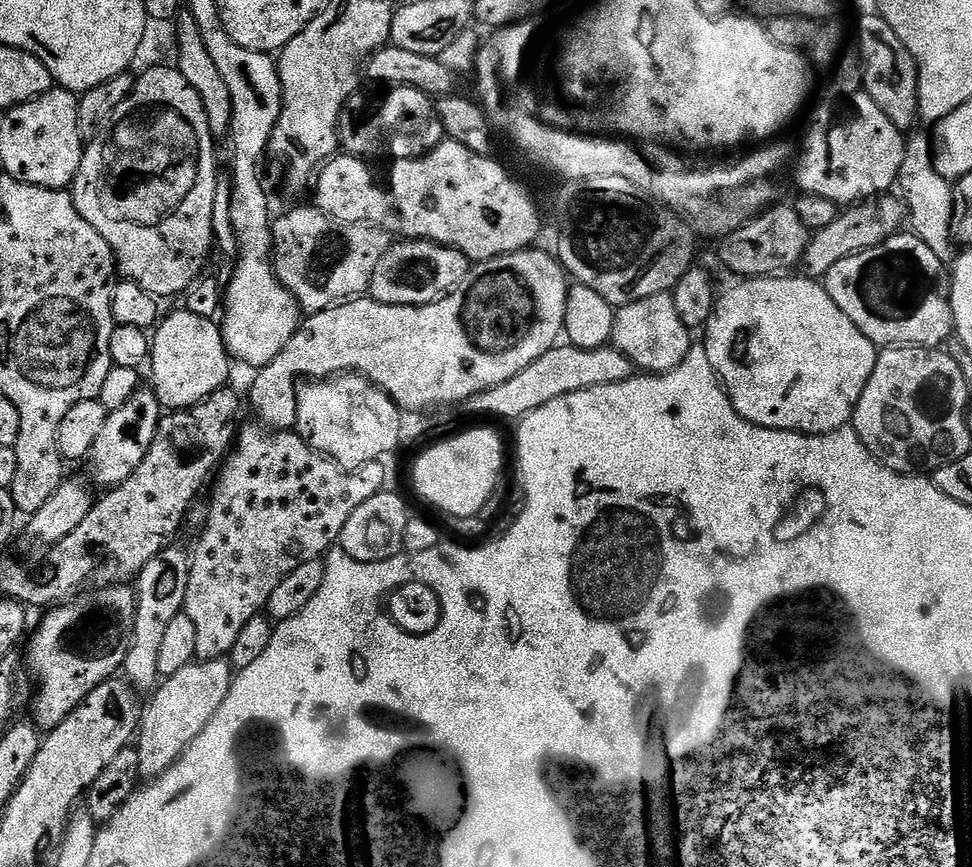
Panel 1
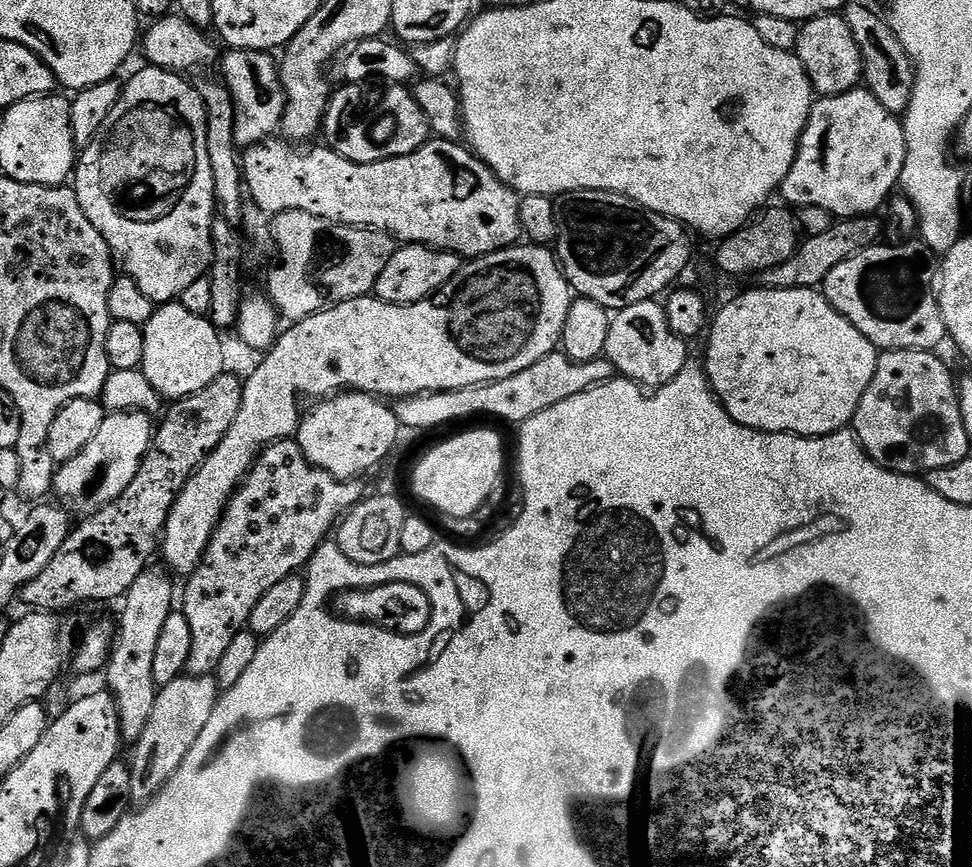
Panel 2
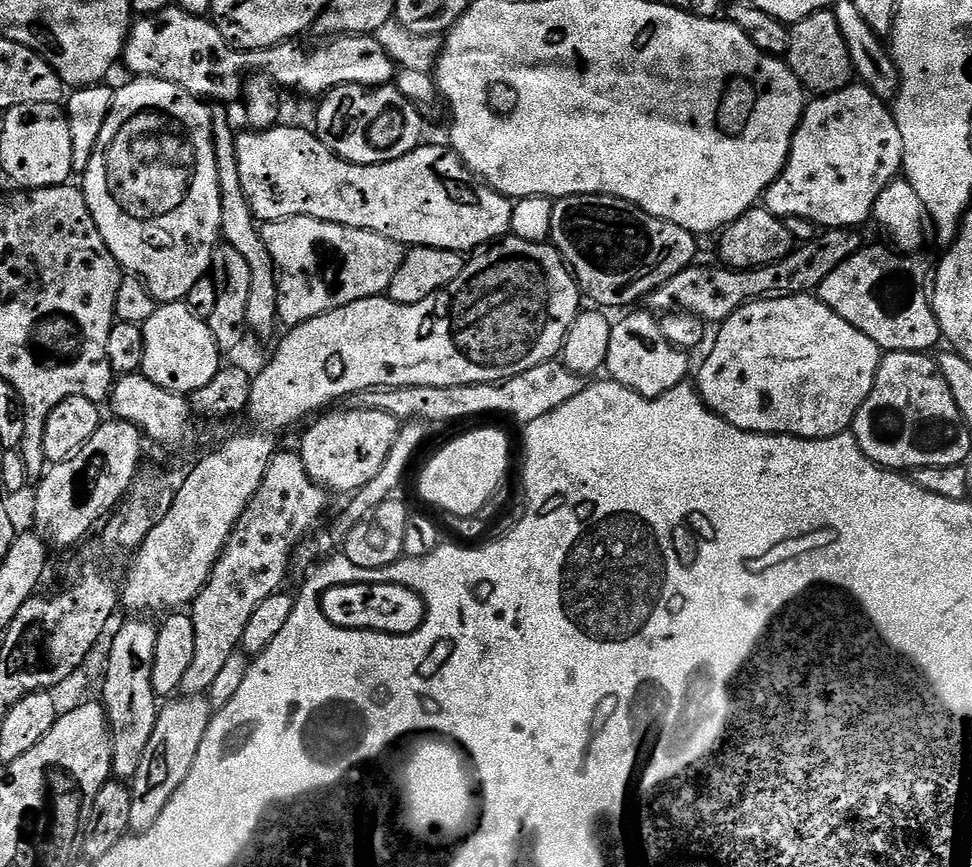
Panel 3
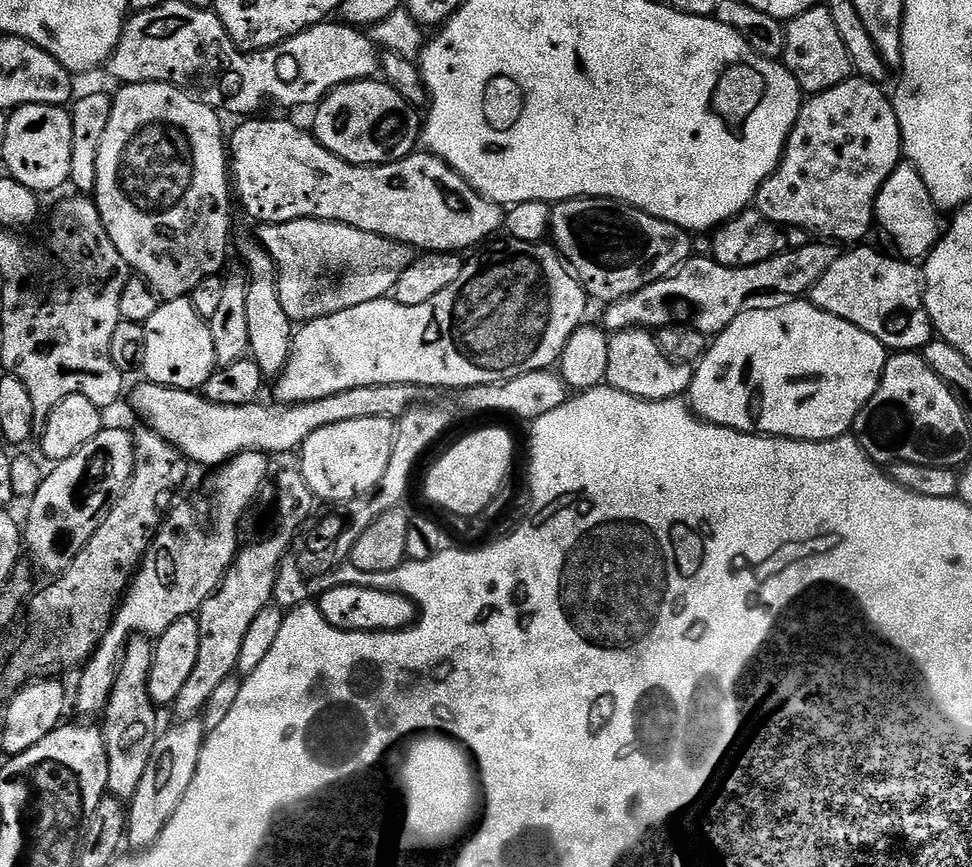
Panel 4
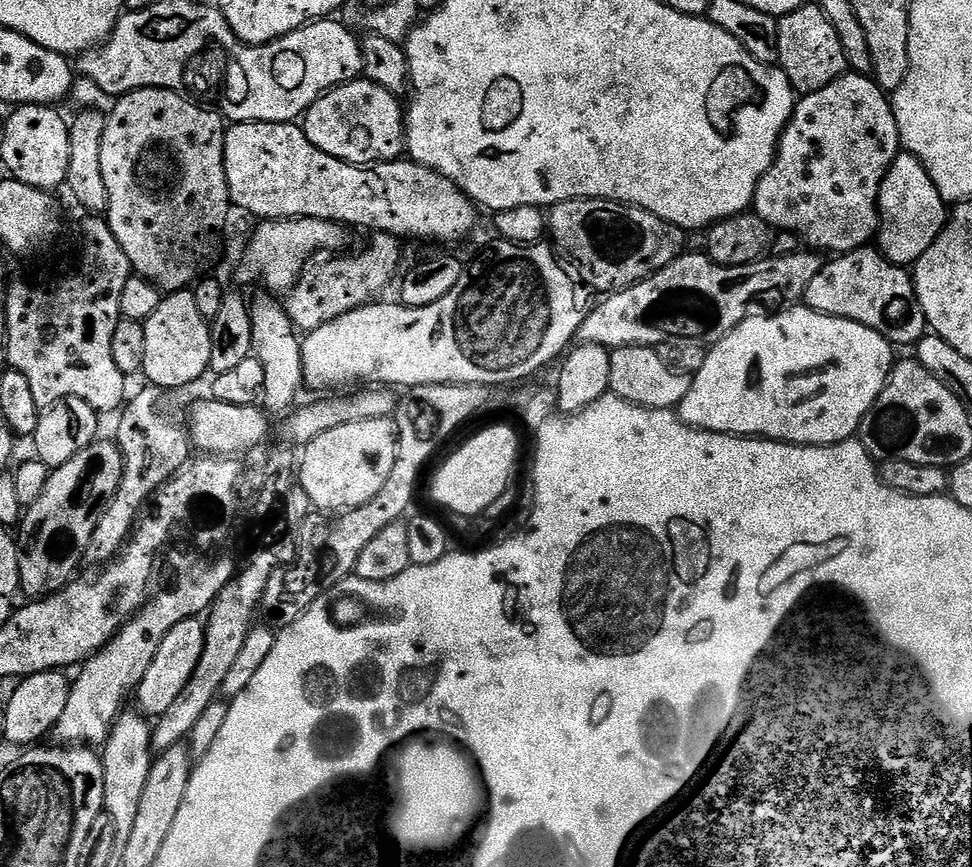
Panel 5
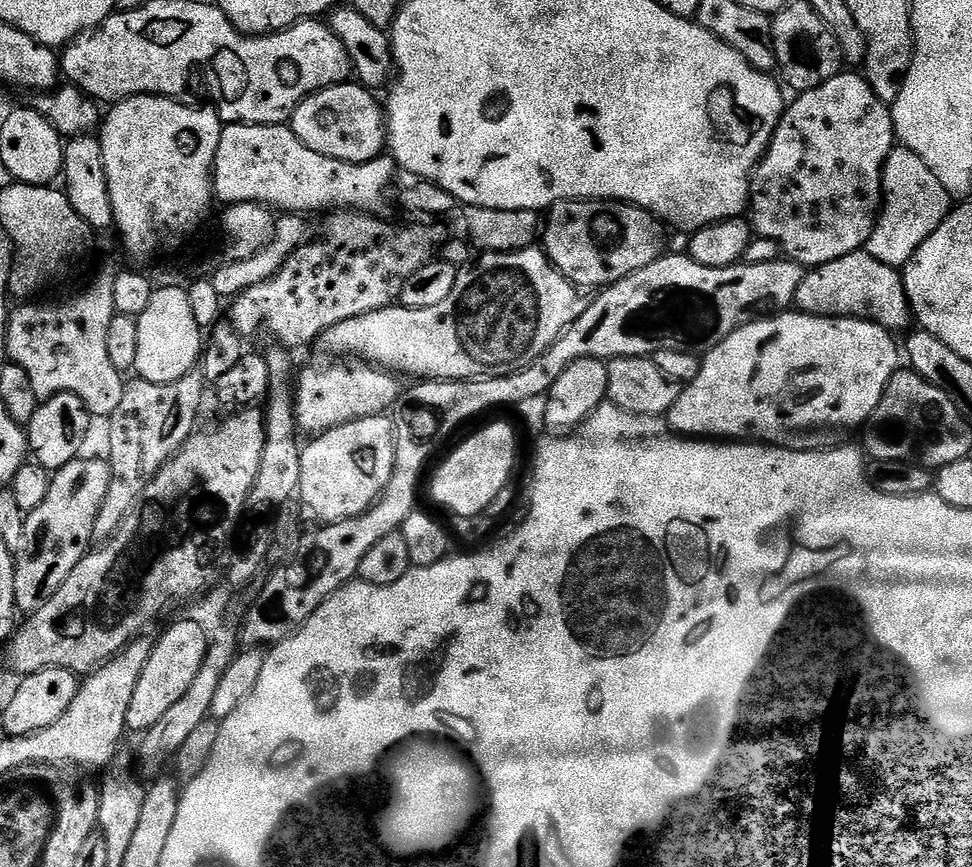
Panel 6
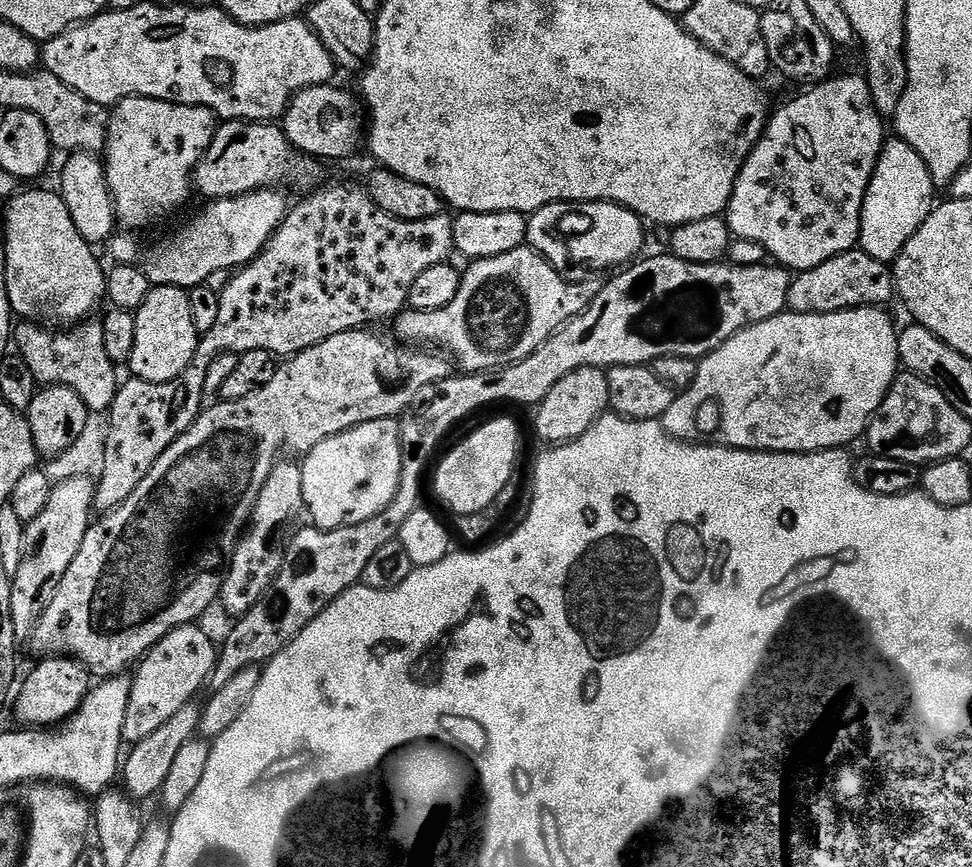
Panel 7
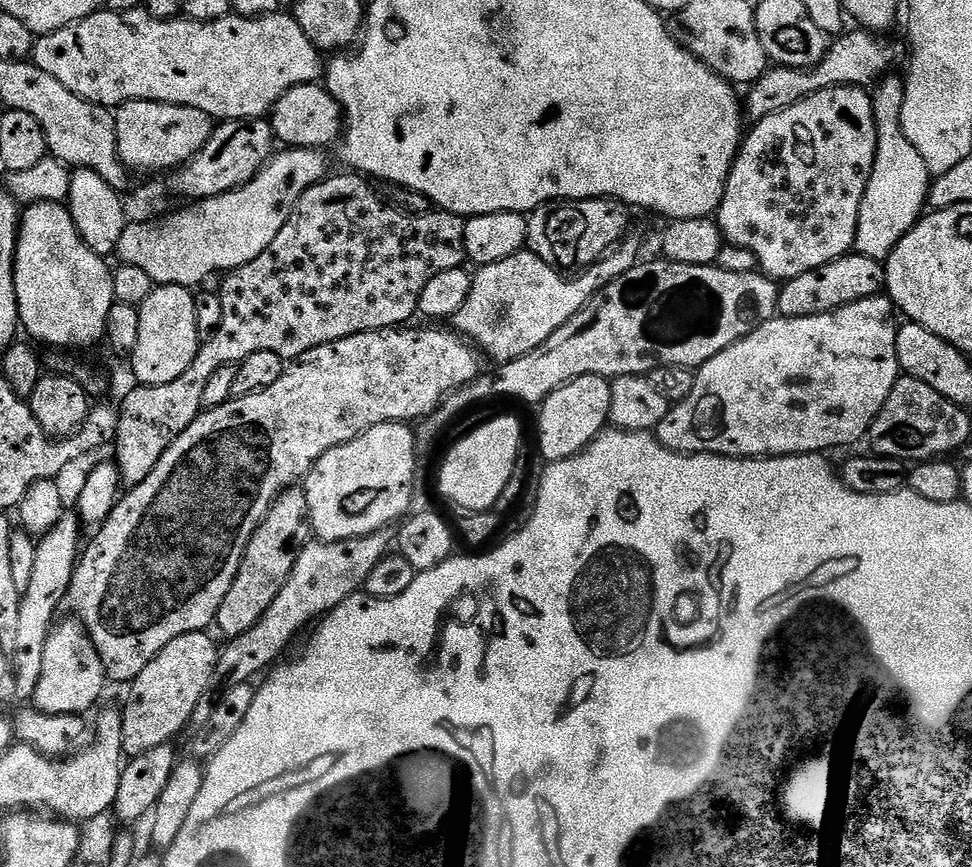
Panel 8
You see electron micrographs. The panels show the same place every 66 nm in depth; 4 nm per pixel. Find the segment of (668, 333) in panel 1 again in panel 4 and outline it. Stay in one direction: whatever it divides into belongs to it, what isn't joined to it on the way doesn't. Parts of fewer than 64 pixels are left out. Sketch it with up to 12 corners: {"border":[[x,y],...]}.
{"border":[[645,327],[613,332],[606,384],[674,400],[693,369],[662,354]]}

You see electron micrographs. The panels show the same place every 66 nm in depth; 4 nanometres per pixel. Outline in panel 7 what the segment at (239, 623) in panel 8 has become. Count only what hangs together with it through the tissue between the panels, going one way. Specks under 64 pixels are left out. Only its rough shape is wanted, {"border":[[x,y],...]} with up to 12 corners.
{"border":[[277,461],[230,556],[219,607],[239,618],[273,587],[274,532],[304,508],[299,465]]}

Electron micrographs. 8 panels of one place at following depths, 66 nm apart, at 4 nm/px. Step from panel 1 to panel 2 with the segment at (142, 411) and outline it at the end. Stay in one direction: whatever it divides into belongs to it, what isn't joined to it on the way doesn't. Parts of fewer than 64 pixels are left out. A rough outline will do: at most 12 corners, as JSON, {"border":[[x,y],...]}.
{"border":[[142,412],[105,415],[59,465],[55,499],[73,517],[115,503],[154,443]]}

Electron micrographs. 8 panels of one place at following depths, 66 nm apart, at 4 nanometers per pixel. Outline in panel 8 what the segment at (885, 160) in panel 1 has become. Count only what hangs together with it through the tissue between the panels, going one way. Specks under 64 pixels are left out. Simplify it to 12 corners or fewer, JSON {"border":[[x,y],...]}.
{"border":[[864,88],[755,121],[714,213],[777,282],[856,243]]}

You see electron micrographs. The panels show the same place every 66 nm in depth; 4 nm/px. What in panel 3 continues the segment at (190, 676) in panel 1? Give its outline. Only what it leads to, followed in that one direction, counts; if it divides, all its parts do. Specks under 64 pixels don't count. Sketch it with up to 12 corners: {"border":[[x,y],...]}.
{"border":[[203,695],[157,711],[130,781],[128,827],[166,810],[214,715]]}

